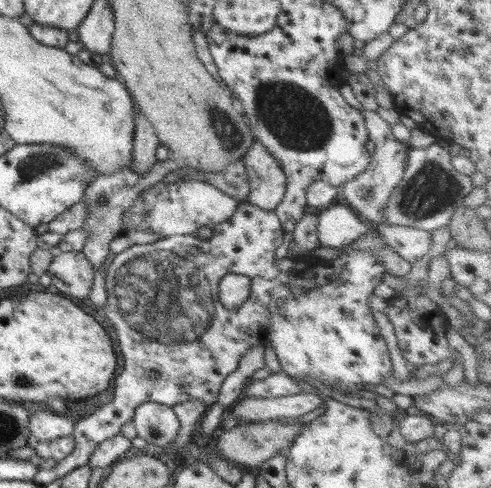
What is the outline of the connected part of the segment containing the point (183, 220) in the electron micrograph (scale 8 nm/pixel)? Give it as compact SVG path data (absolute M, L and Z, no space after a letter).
M184 179L175 183L157 182L145 188L138 197L146 207L149 214L148 231L152 231L162 237L176 235L190 235L197 233L200 227L212 228L218 223L228 220L237 209L237 201L218 190L207 180L185 182Z

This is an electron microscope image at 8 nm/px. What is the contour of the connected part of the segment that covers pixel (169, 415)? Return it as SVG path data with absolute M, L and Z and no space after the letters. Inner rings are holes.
M146 400L136 407L132 421L137 436L162 448L175 439L180 428L178 417L171 407Z

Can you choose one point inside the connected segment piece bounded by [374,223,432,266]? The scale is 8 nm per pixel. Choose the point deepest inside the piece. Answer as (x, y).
(410, 243)

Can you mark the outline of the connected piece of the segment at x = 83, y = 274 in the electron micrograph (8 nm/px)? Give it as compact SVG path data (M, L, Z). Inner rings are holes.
M64 252L53 257L47 273L59 292L84 300L90 294L95 268L80 252Z

